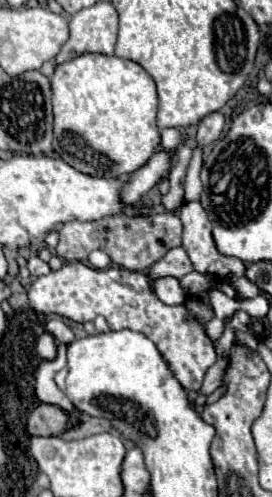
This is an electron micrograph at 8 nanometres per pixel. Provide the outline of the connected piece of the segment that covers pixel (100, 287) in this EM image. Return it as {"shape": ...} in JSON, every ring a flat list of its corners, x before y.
{"shape":[[67,262,61,270,39,276,29,286,27,296,35,312,59,314,81,324,95,320,95,316,103,316,111,330,131,328,143,332,155,342,185,390,197,392,207,368,211,368,217,360,215,340,211,340,205,332,205,324,199,322,185,304,167,306,161,302,151,290,151,276,145,272,129,272,121,266,97,270,85,262]]}

